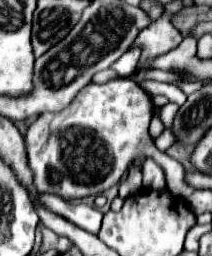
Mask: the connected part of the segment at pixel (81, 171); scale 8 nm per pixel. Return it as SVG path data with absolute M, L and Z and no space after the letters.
M131 78L87 84L69 108L57 114L41 114L29 126L25 144L29 166L35 174L35 188L43 194L57 194L67 200L97 196L119 184L135 158L153 156L165 170L166 187L171 194L187 198L195 189L185 182L185 168L156 148L149 134L151 116L151 98Z

